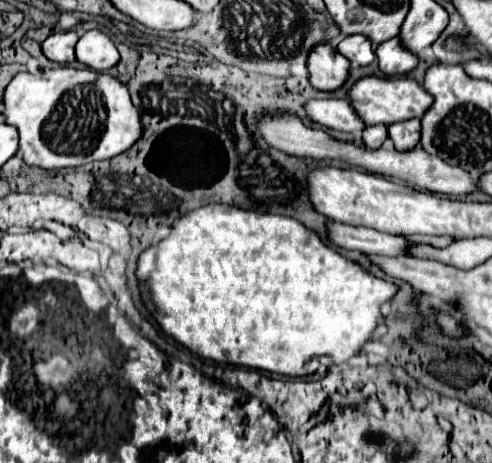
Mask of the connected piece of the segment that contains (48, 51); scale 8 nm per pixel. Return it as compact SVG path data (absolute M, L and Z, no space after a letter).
M70 30L70 32L58 32L58 34L52 34L48 36L44 42L42 42L42 52L54 60L54 62L62 62L62 64L68 64L68 62L74 62L74 46L78 42L78 34L76 30Z

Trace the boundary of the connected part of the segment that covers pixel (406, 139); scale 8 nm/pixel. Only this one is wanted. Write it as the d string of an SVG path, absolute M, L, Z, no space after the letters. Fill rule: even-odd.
M412 118L406 122L398 122L398 124L390 124L388 126L388 136L394 142L396 150L412 150L418 146L420 142L420 120Z

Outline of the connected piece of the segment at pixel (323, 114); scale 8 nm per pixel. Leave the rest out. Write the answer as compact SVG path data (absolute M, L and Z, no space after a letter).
M310 100L306 104L308 116L326 126L326 128L334 128L340 132L352 132L352 134L360 134L366 126L362 126L362 122L358 122L358 114L354 114L354 110L350 110L350 102L346 100Z

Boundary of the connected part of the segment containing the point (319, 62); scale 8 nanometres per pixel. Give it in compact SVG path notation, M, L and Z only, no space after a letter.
M318 44L308 56L310 82L316 90L338 90L348 80L350 62L328 44Z

